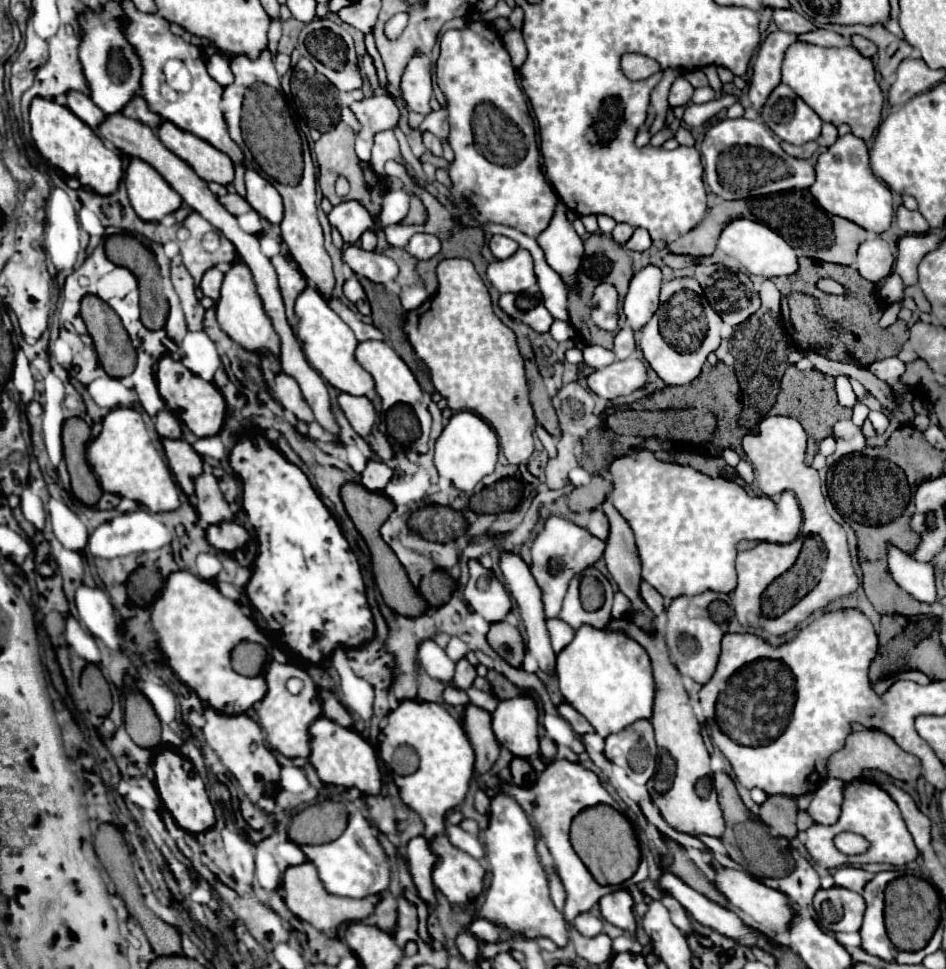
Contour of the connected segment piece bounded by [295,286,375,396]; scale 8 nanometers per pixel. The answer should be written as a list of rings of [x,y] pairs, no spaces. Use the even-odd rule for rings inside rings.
[[[307,286],[297,296],[295,316],[299,318],[297,320],[297,338],[303,344],[303,352],[309,360],[309,364],[321,374],[321,378],[341,392],[349,392],[349,394],[355,394],[355,396],[371,394],[373,388],[375,388],[373,378],[355,360],[355,348],[359,344],[355,340],[355,334],[339,318],[339,314],[329,308],[329,304],[323,300],[323,296],[315,288]]]

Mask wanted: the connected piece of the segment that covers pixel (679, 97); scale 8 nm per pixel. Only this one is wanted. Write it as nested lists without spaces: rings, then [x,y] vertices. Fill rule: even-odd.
[[[679,76],[673,86],[671,86],[671,94],[669,94],[669,104],[671,106],[685,106],[693,96],[693,86],[683,78]]]

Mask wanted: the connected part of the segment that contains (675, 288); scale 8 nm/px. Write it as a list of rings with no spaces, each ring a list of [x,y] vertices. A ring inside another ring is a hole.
[[[675,278],[675,280],[663,282],[661,294],[659,294],[659,308],[653,314],[653,318],[647,322],[647,326],[643,328],[637,348],[643,352],[649,366],[667,386],[683,386],[699,376],[699,372],[707,360],[707,354],[717,350],[717,346],[721,342],[721,324],[723,324],[721,318],[711,310],[707,298],[703,296],[699,282],[695,278]]]

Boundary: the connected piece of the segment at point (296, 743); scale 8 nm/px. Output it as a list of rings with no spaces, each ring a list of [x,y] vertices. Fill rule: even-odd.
[[[271,662],[271,666],[267,668],[265,682],[267,682],[267,694],[257,704],[257,718],[259,718],[261,728],[265,728],[267,732],[269,746],[287,758],[297,758],[297,756],[307,758],[309,756],[309,726],[323,714],[321,704],[317,700],[317,686],[313,684],[313,680],[309,678],[305,670],[293,664],[277,664],[277,662]],[[293,676],[305,682],[299,694],[291,694],[287,690],[287,680]]]

